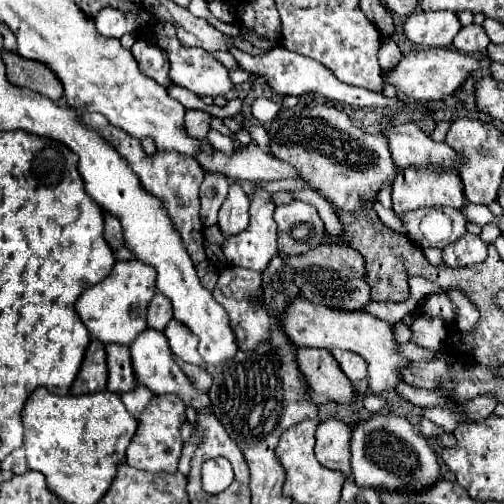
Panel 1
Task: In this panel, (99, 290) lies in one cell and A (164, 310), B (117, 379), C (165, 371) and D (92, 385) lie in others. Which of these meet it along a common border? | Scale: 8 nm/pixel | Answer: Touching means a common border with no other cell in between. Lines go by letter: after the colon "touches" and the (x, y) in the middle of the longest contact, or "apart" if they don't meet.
A: touches (146, 310)
B: touches (117, 343)
C: touches (136, 335)
D: touches (98, 340)

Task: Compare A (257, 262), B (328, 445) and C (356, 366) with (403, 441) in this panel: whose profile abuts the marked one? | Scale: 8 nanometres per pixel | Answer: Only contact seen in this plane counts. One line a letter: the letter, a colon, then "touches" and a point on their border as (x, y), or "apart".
A: apart
B: touches (350, 452)
C: apart

